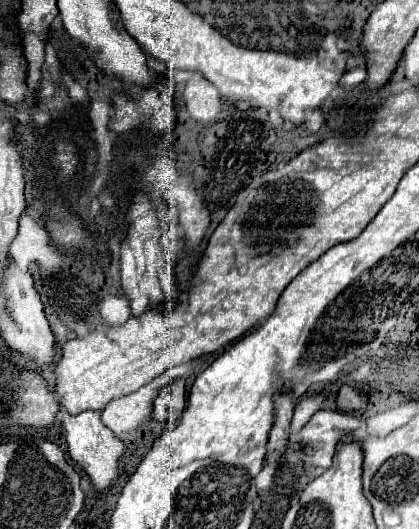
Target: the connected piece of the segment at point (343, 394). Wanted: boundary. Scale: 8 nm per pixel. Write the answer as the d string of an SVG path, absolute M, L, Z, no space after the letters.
M344 385L338 393L338 409L342 411L354 411L354 409L362 409L368 403L368 397L348 385Z

